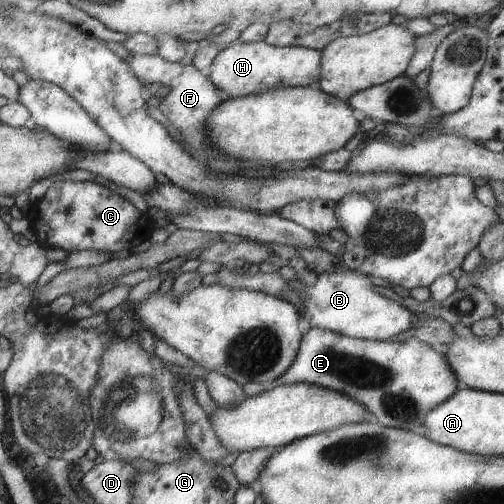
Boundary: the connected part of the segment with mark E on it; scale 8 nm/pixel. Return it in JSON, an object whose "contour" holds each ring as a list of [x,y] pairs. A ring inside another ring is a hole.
{"contour":[[[316,327],[302,336],[292,366],[272,385],[300,382],[335,390],[364,404],[385,427],[415,432],[421,432],[430,410],[458,390],[456,372],[445,354],[418,338],[400,342],[364,340]]]}

